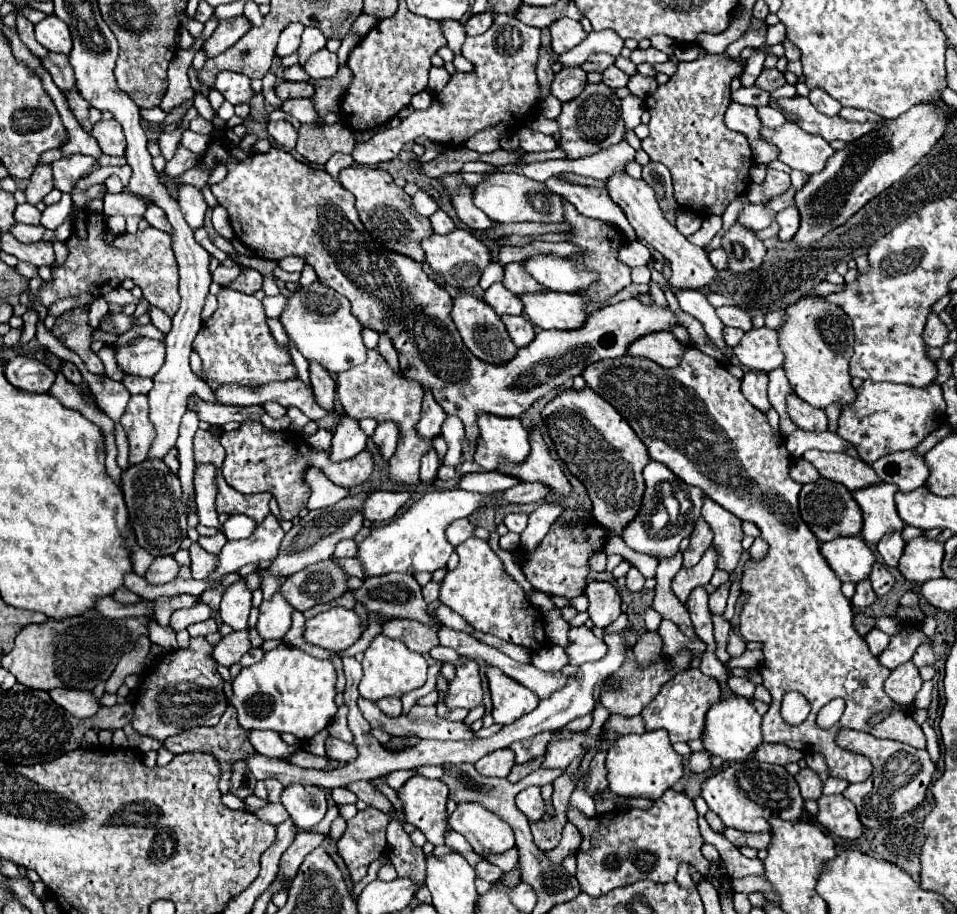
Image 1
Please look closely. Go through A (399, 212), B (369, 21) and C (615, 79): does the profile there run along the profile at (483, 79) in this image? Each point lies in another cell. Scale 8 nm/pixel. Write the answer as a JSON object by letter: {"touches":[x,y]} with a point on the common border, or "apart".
{"A":{"touches":[364,165]},"B":"apart","C":"apart"}

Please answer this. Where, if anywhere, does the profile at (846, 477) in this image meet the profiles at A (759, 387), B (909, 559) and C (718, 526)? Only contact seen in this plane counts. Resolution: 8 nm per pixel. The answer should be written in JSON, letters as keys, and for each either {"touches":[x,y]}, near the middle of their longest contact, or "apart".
{"A":"apart","B":"apart","C":"apart"}

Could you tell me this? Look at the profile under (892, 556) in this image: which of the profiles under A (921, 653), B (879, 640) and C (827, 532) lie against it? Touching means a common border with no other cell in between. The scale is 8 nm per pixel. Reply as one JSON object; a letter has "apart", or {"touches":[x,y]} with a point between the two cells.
{"A":"apart","B":"apart","C":"apart"}

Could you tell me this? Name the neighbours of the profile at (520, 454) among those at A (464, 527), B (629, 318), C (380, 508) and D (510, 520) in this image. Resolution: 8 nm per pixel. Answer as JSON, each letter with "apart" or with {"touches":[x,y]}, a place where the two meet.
{"A":"apart","B":{"touches":[489,414]},"C":"apart","D":"apart"}

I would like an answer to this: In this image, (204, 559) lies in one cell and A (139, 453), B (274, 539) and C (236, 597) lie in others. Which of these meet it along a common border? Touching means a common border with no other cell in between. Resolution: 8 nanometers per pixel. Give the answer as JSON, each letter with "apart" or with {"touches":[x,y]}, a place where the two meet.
{"A":"apart","B":{"touches":[216,565]},"C":"apart"}

